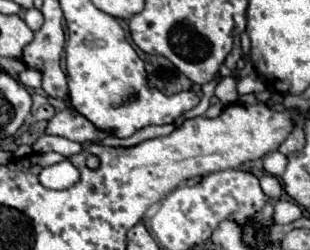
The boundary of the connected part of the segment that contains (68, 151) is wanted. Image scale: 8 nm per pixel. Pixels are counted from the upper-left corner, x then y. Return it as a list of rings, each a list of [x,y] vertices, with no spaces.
[[[42,135],[34,145],[32,149],[36,153],[48,153],[48,151],[56,151],[64,157],[70,157],[70,155],[76,155],[82,151],[82,145],[76,143],[76,141],[70,141],[70,139],[64,139],[64,137],[58,137],[58,135]]]

